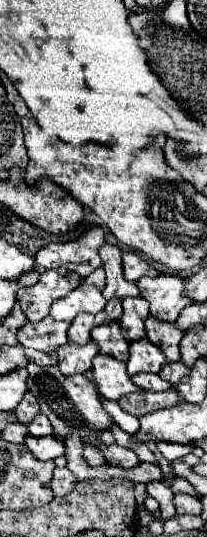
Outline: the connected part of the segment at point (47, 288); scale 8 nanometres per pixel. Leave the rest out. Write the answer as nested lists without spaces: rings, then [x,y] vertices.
[[[46,270],[34,286],[20,288],[18,292],[18,300],[22,304],[26,318],[30,322],[40,322],[48,316],[52,302],[72,292],[80,282],[82,278],[72,276],[72,272],[68,272],[68,276],[60,276],[54,270]]]

